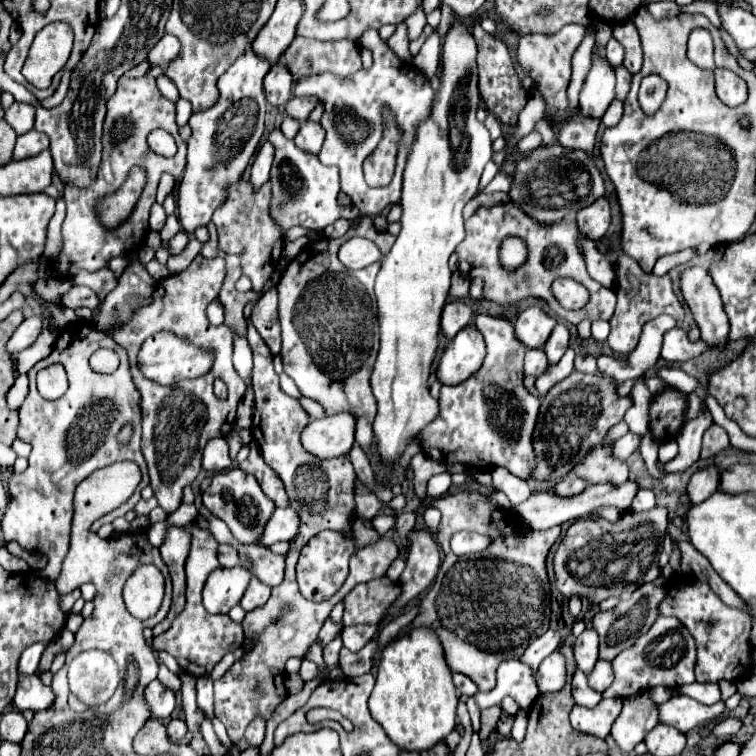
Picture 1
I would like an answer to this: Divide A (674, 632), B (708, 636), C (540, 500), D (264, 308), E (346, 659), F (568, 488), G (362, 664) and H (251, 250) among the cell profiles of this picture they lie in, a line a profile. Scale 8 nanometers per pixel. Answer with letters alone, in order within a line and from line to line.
A
B
C
D
E G
F
H

